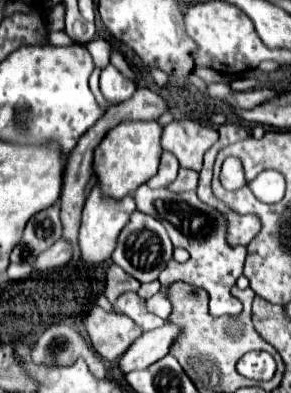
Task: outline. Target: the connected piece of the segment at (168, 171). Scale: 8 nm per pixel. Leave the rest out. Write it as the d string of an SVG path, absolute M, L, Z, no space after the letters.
M163 151L159 171L157 171L157 175L153 175L147 183L149 183L149 187L153 187L153 189L167 187L171 181L175 181L177 171L179 171L179 161L177 161L177 157L173 157L173 153L169 153L169 151Z

